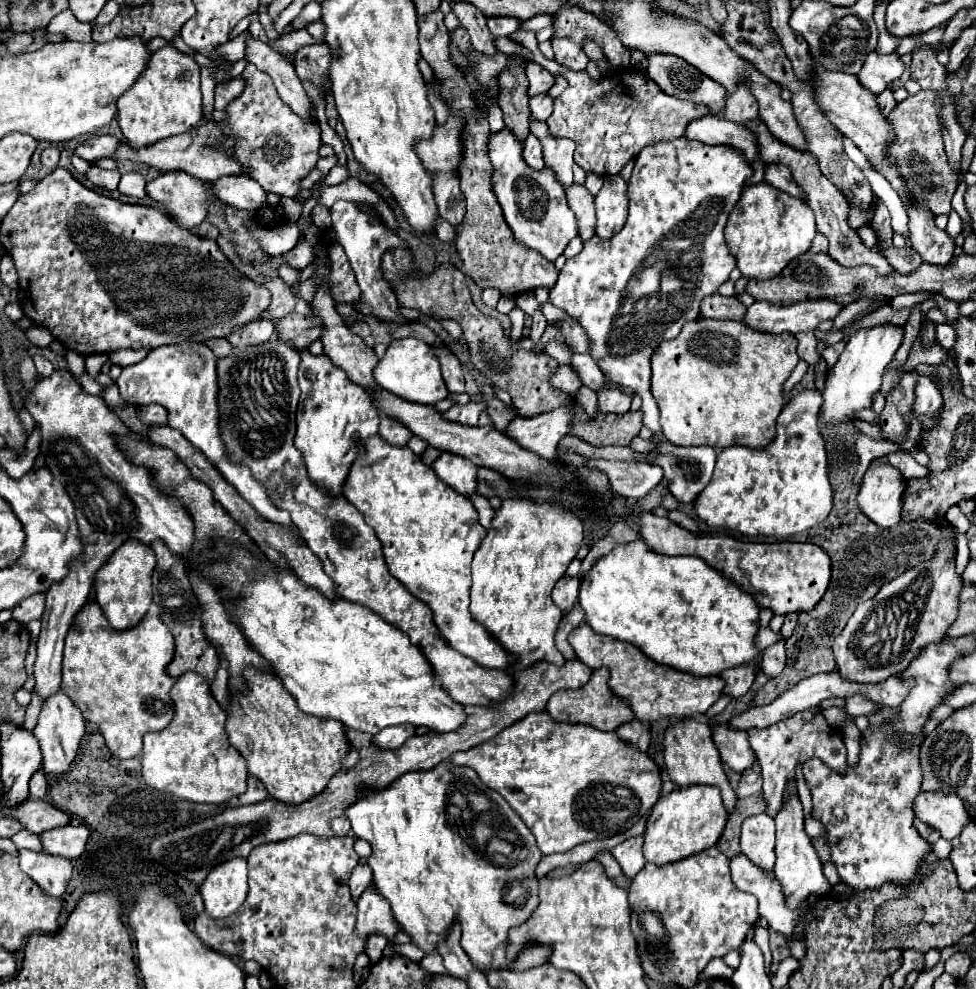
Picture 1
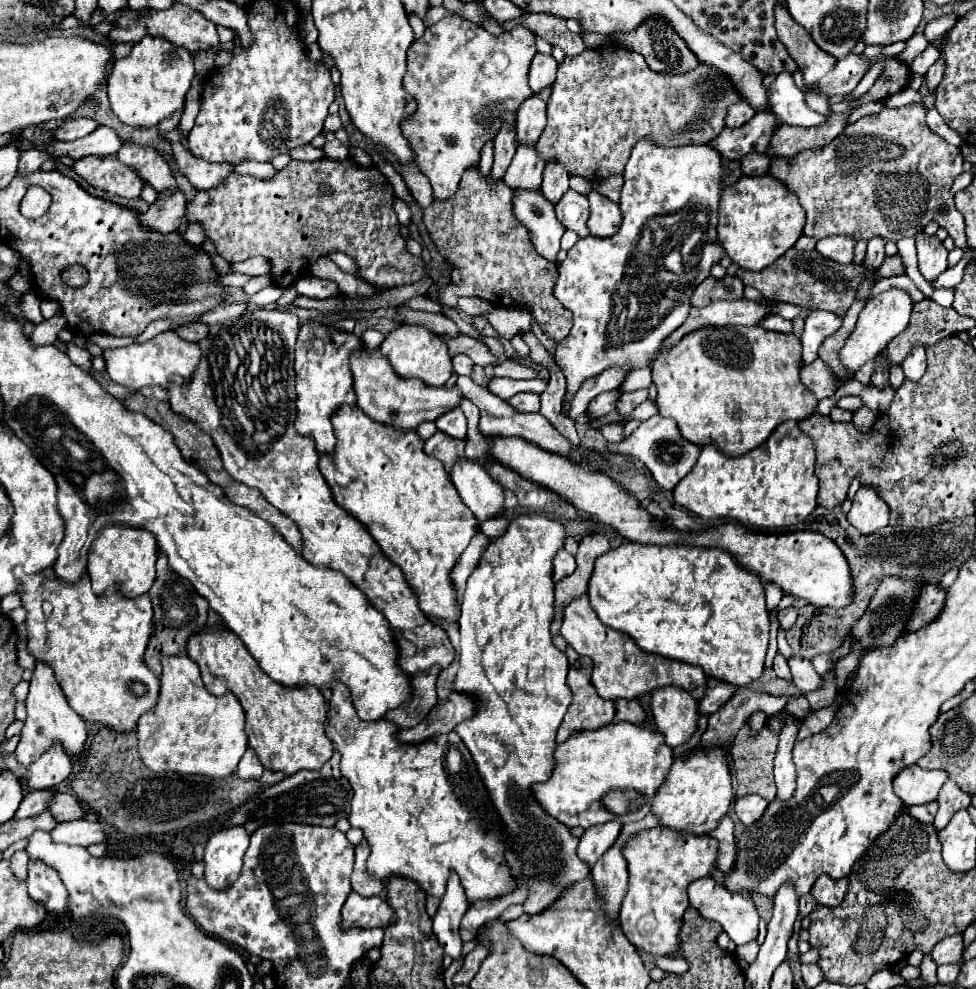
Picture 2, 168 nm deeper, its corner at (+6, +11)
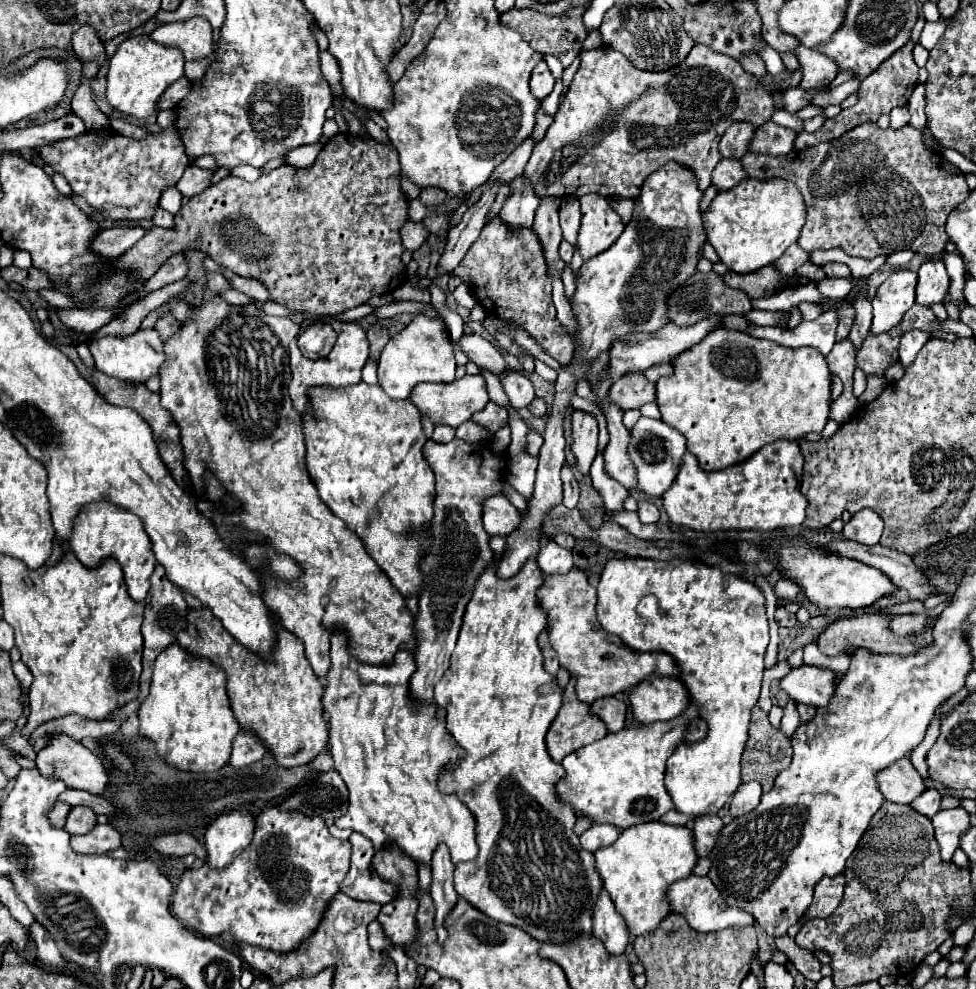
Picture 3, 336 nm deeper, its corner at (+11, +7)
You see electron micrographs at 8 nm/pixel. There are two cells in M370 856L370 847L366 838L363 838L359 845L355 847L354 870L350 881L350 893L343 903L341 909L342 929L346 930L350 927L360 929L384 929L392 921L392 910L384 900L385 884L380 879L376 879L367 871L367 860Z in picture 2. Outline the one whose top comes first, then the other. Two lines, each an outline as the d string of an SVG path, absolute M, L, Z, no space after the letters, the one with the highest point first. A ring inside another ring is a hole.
M363 838L355 847L354 870L351 876L350 889L363 897L382 897L385 892L385 884L367 871L369 856L370 847L368 847L366 838Z
M350 891L341 909L342 929L384 929L392 921L392 910L384 896L363 897Z

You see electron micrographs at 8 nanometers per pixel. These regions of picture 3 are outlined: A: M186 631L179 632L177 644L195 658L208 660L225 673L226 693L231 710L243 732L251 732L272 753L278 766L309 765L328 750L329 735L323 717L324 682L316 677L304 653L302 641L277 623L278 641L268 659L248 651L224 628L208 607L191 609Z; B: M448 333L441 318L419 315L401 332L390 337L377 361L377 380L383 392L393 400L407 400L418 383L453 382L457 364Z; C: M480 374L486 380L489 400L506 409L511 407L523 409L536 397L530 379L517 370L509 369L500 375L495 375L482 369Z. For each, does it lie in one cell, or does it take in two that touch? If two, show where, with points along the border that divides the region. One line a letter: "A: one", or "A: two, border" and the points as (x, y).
A: one
B: one
C: two, border (497, 375), (499, 383), (512, 406)

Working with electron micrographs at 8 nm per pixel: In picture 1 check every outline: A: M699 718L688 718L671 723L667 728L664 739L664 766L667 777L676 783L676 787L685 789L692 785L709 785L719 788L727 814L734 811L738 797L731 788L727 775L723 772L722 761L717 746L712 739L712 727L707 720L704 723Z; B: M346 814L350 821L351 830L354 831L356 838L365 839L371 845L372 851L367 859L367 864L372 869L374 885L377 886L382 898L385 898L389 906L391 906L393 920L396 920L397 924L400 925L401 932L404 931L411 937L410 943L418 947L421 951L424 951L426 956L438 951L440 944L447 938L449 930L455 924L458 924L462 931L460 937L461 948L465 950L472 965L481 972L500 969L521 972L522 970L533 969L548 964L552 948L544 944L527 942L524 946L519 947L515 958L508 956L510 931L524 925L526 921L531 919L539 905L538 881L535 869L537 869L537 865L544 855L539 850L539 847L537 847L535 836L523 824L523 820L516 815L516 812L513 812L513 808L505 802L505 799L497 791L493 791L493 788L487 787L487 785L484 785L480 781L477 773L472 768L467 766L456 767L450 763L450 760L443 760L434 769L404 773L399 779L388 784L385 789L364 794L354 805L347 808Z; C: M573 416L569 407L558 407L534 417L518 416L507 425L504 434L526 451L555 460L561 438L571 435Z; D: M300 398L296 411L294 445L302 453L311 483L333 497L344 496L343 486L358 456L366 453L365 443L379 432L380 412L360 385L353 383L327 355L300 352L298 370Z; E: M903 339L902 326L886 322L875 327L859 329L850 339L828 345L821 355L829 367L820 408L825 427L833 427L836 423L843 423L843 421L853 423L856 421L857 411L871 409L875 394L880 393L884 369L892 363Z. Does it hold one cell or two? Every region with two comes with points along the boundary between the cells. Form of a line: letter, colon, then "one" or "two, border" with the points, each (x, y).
A: one
B: one
C: one
D: one
E: two, border (845, 341), (844, 349), (829, 368)

